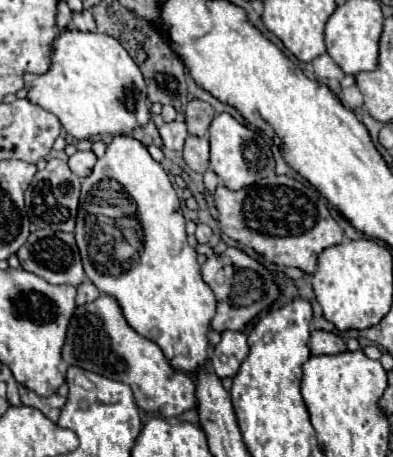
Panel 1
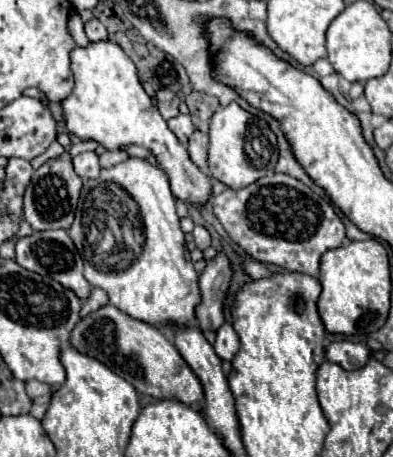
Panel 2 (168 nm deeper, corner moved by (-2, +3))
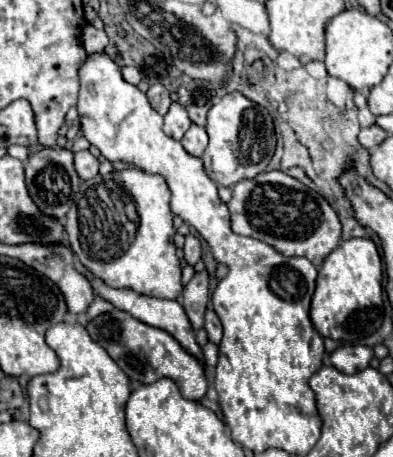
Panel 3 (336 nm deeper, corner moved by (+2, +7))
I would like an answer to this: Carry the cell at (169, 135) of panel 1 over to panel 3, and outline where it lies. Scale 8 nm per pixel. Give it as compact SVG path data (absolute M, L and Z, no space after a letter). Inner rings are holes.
M174 102L174 104L170 106L170 110L166 112L166 116L164 116L164 132L166 132L168 136L176 138L176 140L182 140L184 132L190 128L190 124L192 124L192 122L190 122L190 118L188 118L184 106L180 106L178 102Z

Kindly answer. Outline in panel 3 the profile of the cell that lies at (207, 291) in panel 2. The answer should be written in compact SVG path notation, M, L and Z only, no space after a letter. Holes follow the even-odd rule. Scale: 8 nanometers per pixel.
M208 270L194 274L194 278L184 286L182 298L192 328L200 330L204 326L204 312L208 310Z

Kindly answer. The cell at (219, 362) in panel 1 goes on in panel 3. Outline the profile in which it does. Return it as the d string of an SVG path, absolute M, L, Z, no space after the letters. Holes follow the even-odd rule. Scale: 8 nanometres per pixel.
M214 310L206 312L206 324L204 324L204 328L208 332L208 340L214 342L214 344L220 344L220 340L222 340L222 324L220 324L220 318L216 316Z

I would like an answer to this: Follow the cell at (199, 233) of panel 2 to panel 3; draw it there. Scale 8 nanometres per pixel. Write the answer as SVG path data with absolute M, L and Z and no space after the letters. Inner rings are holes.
M192 234L186 236L186 244L184 244L184 258L188 264L196 264L200 260L200 254L202 254L202 246L200 246L200 240Z

